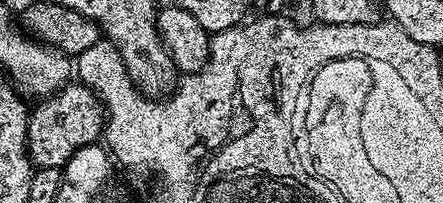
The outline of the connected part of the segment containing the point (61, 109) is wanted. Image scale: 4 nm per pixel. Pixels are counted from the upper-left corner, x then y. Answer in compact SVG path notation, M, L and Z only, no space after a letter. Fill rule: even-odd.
M80 83L66 84L53 96L32 106L27 127L25 147L34 166L43 169L61 169L69 156L85 145L94 144L103 133L103 106L97 94Z

